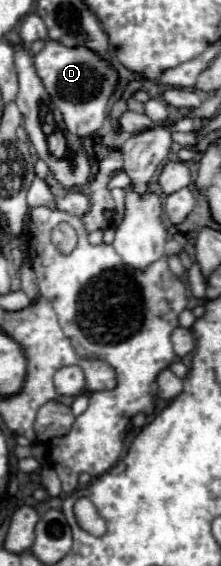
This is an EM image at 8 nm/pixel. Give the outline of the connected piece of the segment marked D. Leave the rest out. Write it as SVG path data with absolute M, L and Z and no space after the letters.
M48 40L44 50L34 56L34 68L52 102L62 112L70 134L90 136L102 126L104 112L108 110L108 100L116 84L116 72L108 62L100 62L100 58L96 58L96 54L88 54L88 50L68 50L66 46Z

